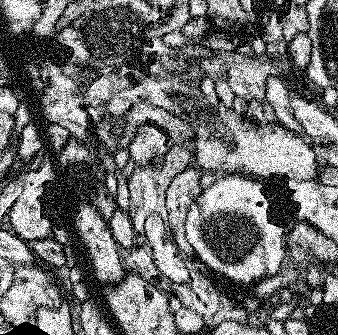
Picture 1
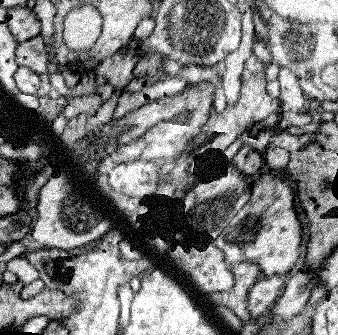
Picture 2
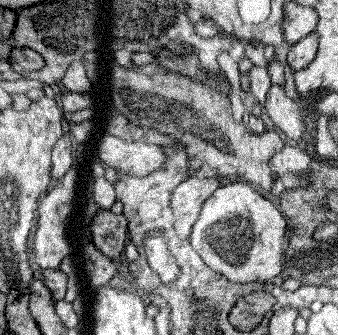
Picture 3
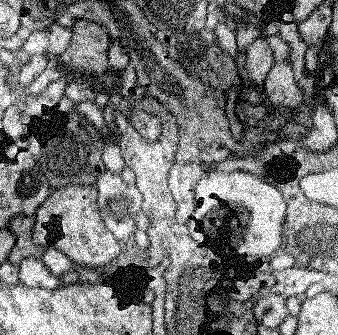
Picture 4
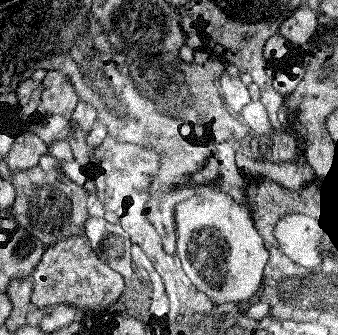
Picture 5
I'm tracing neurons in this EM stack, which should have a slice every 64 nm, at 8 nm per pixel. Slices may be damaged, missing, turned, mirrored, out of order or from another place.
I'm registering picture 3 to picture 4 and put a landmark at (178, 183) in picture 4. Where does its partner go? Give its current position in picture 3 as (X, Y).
(177, 196)

